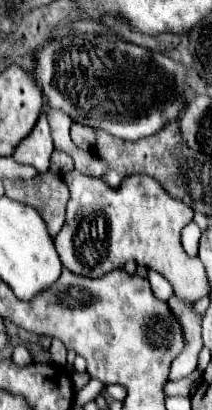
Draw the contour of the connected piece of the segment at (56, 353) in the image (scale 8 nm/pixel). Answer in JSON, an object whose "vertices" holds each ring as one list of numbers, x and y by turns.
{"vertices":[[54,339,52,341,52,361,56,365,64,365,66,363,66,347,62,345,62,341]]}

